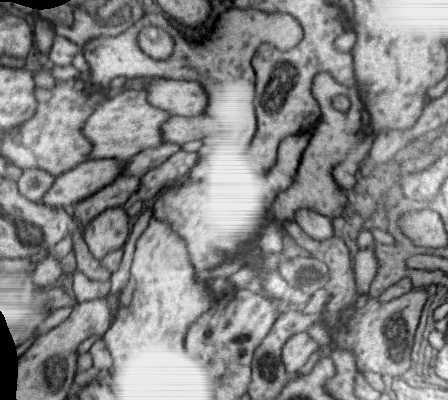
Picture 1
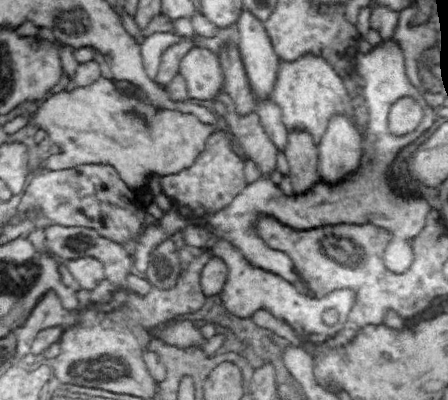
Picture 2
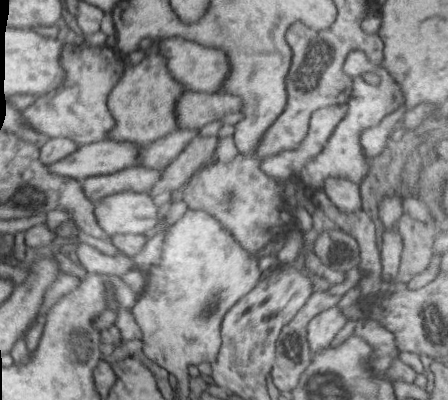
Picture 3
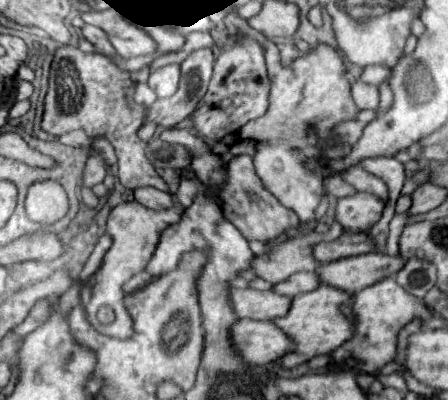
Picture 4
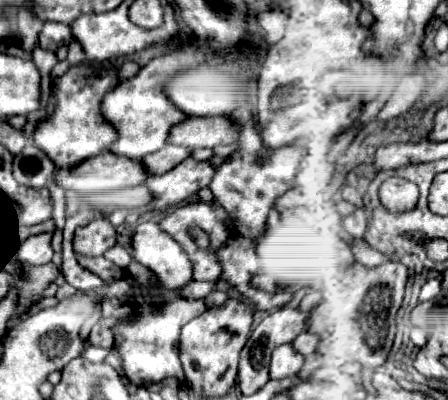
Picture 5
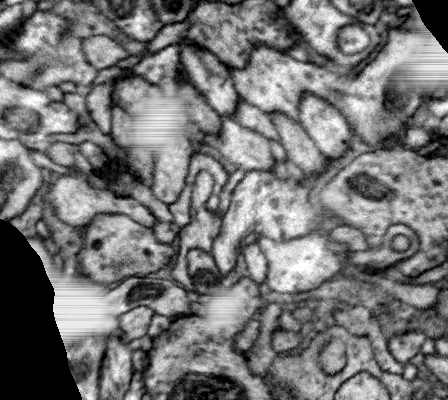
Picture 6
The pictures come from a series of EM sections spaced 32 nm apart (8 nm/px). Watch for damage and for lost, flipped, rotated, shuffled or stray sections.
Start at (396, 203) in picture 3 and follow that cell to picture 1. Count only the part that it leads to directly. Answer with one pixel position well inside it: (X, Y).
(365, 238)

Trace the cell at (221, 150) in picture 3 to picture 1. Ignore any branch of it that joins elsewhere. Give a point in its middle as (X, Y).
(201, 171)

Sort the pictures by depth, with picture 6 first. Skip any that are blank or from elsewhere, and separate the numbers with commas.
6, 5, 4, 2, 1, 3

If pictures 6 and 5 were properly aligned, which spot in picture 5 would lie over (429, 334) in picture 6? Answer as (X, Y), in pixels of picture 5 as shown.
(441, 100)

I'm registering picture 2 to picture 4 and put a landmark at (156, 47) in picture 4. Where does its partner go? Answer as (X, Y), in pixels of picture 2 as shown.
(51, 283)

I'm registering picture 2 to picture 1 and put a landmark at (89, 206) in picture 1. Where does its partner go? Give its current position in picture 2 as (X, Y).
(232, 53)

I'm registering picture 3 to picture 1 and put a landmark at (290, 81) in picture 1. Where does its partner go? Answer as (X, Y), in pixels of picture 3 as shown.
(325, 61)

